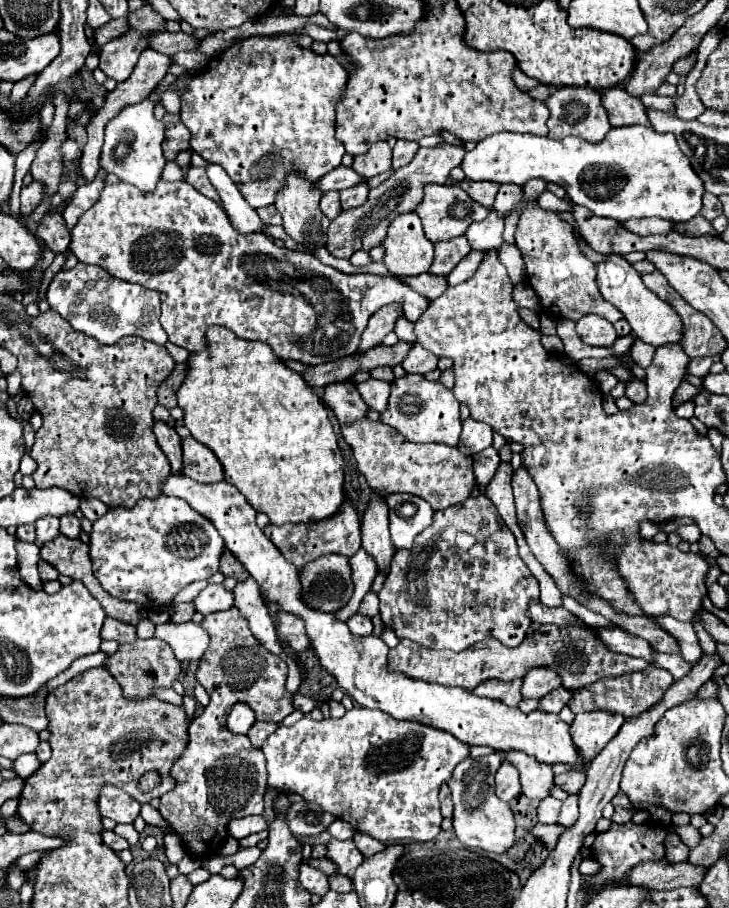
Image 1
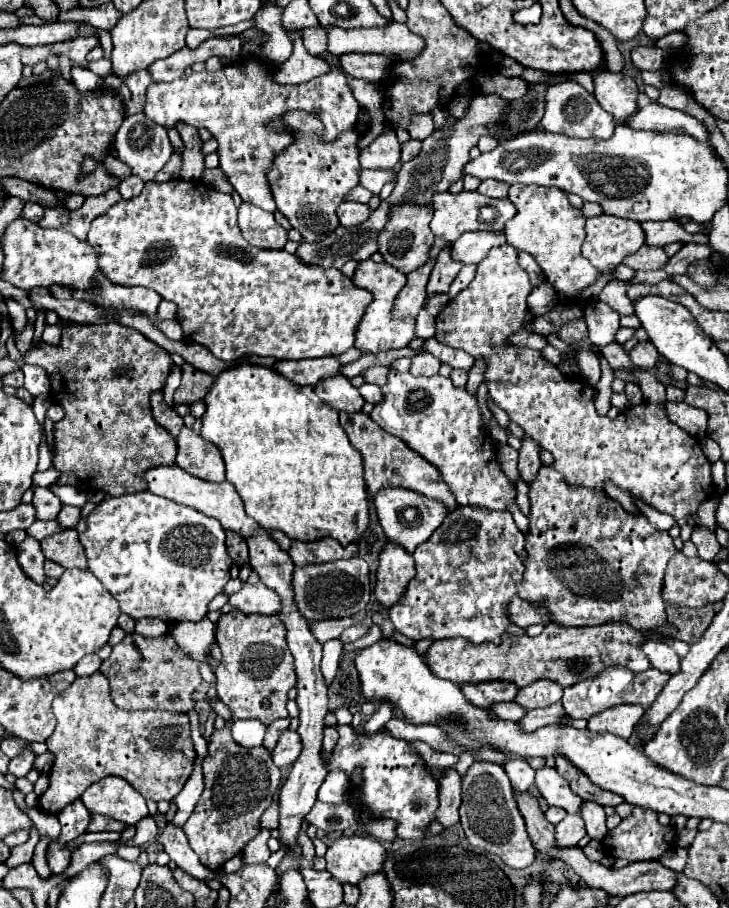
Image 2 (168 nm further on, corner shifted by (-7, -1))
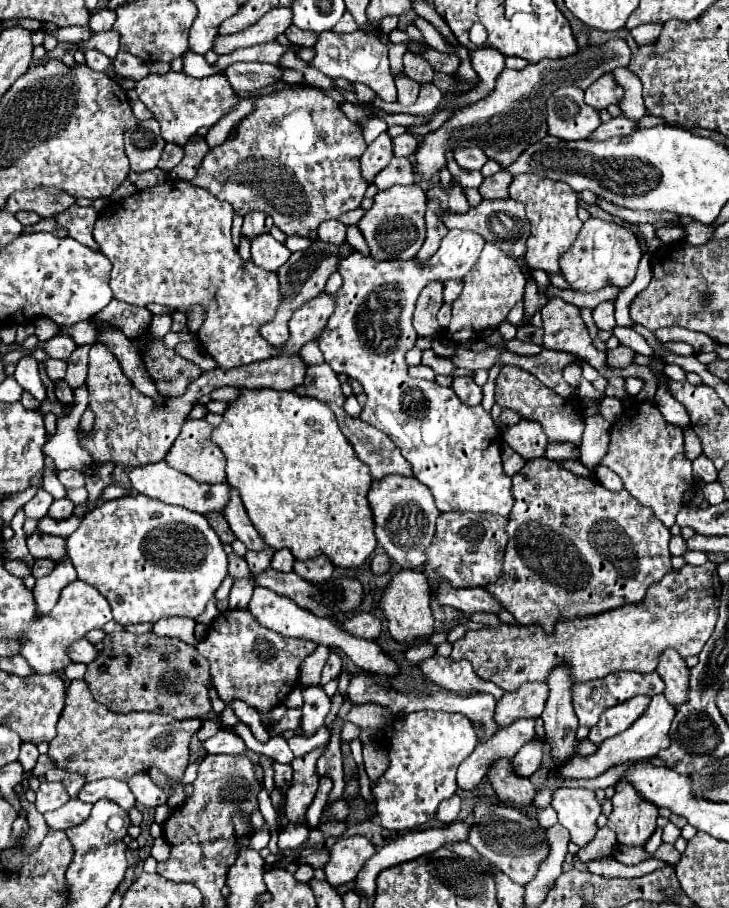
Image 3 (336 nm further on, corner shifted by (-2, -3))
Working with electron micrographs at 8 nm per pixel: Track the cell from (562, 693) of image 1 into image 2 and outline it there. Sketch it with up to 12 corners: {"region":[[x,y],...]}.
{"region":[[562,702],[526,712],[524,730],[558,724],[568,714]]}

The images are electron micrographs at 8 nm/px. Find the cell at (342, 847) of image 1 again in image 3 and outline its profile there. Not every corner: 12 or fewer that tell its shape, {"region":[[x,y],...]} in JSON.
{"region":[[365,836],[341,838],[325,866],[331,886],[353,884],[375,854]]}

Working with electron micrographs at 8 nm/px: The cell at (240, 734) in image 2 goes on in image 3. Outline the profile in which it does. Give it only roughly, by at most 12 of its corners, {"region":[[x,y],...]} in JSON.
{"region":[[219,730],[203,742],[207,754],[245,754],[237,734]]}

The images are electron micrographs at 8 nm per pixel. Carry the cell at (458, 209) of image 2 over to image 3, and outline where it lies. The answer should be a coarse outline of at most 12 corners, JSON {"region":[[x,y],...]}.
{"region":[[483,200],[443,214],[447,228],[481,234],[517,260],[529,280],[531,224],[517,200]]}

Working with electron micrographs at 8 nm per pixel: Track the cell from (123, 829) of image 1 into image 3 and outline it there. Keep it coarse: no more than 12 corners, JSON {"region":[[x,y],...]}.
{"region":[[69,800],[59,810],[47,812],[53,830],[69,830],[81,824],[91,806]]}

